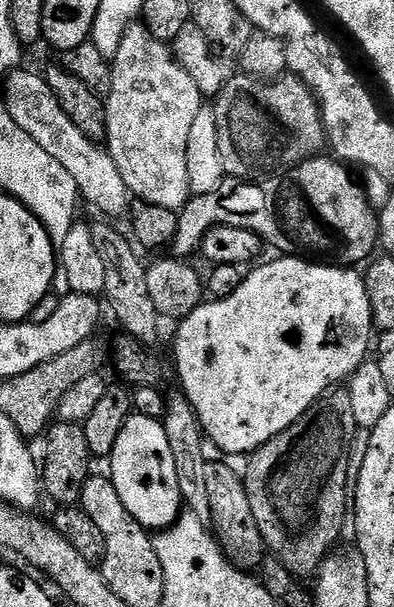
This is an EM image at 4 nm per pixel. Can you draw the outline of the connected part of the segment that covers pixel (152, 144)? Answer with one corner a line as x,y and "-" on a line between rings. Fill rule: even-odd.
132,22
127,27
121,38
121,46
117,46
117,54
109,65
109,91
105,96
105,147
111,153
113,162
117,162
117,170
121,170
128,193
157,206
174,210
185,207
192,197
189,169
185,167
185,146
189,146
189,129
193,126
193,118
197,118
197,110
205,104
205,97
197,90
197,82
193,82
193,78
189,78
189,74
179,65
172,45
158,40
142,22

